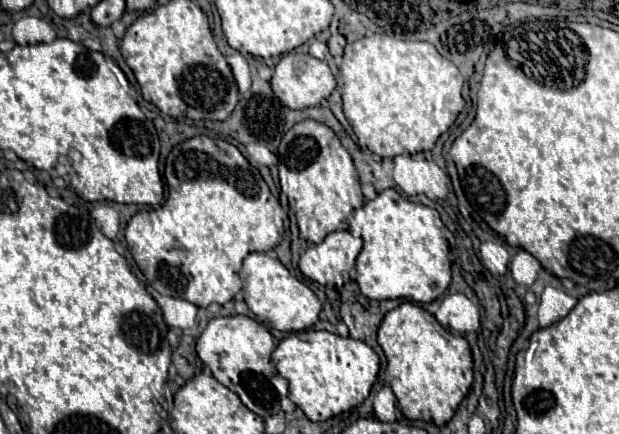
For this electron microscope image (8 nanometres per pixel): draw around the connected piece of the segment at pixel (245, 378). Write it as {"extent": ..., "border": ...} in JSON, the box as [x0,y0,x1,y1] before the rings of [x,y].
{"extent":[196,314,288,418],"border":[[[238,314],[212,318],[196,342],[198,358],[212,370],[212,376],[220,384],[236,392],[242,404],[260,418],[278,414],[280,400],[288,396],[288,382],[276,372],[270,362],[270,354],[274,352],[274,348],[274,336],[262,324]]]}

